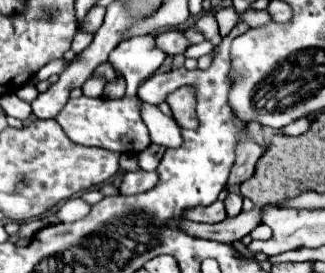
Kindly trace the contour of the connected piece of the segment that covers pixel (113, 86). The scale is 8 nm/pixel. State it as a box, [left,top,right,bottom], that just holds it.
[103,77,125,99]

